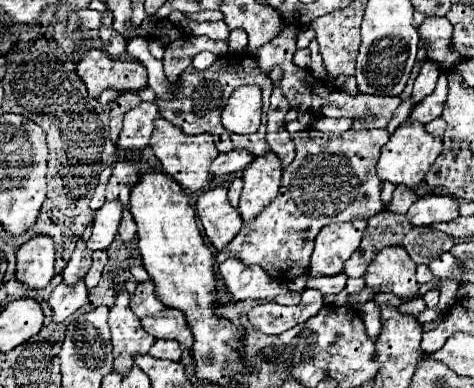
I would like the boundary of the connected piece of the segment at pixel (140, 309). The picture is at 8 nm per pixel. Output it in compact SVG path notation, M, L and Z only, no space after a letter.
M148 280L148 282L138 282L132 298L130 298L130 308L132 312L138 316L138 318L144 318L144 316L154 316L158 312L164 310L164 306L160 304L160 300L156 298L156 292L154 292L154 284Z

